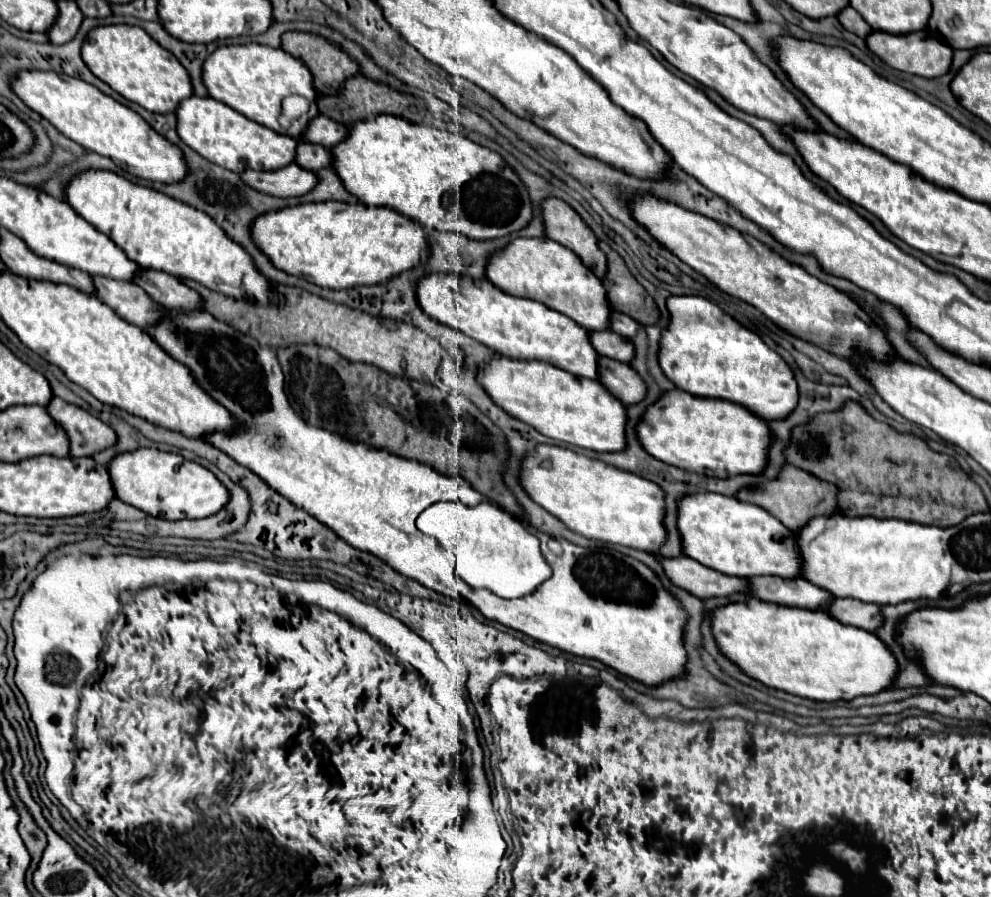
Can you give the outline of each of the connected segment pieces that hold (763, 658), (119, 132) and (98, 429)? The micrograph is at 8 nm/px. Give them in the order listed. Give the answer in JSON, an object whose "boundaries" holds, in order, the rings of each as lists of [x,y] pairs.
{"boundaries":[[[[750,598],[714,610],[712,628],[720,650],[750,678],[802,698],[836,702],[872,696],[892,688],[898,676],[894,654],[874,632],[844,626],[820,610]]],[[[24,70],[16,82],[12,82],[12,88],[26,106],[50,120],[66,138],[78,142],[90,152],[110,158],[116,166],[138,178],[178,182],[188,172],[188,166],[184,166],[184,154],[180,154],[178,146],[172,146],[172,142],[156,134],[140,114],[80,78],[56,72]]],[[[52,398],[48,412],[66,430],[70,438],[70,456],[92,456],[104,448],[116,444],[116,432],[104,424],[100,418],[92,416],[88,410],[76,404],[64,402],[62,398]]]]}

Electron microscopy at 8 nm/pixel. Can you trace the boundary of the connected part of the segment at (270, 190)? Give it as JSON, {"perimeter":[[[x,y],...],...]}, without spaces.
{"perimeter":[[[294,162],[284,166],[284,168],[270,170],[270,172],[246,170],[246,172],[242,172],[242,180],[248,186],[252,186],[252,188],[256,188],[260,192],[278,196],[278,198],[304,196],[318,184],[316,172],[304,170],[304,168],[296,166]]]}

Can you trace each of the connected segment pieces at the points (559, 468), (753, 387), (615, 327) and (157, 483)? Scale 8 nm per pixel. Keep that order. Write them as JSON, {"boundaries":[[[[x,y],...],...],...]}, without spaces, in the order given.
{"boundaries":[[[[538,446],[522,464],[520,480],[530,498],[562,520],[570,530],[592,540],[630,546],[652,554],[658,554],[666,542],[666,494],[656,482],[560,446]]],[[[672,296],[668,298],[668,310],[672,312],[672,320],[668,328],[662,332],[658,360],[664,374],[680,390],[686,390],[694,396],[722,398],[722,400],[736,402],[768,422],[786,418],[796,408],[798,384],[792,368],[784,362],[780,354],[770,350],[756,332],[744,328],[732,316],[724,314],[714,302],[700,296]]],[[[612,312],[612,318],[610,318],[610,330],[612,332],[618,332],[626,338],[634,338],[638,328],[642,328],[640,324],[636,324],[632,318],[628,318],[626,314],[620,314],[620,312]]],[[[138,448],[134,452],[118,454],[110,462],[110,476],[116,496],[122,502],[158,518],[206,518],[228,502],[226,486],[208,468],[186,460],[180,454],[160,452],[158,448]]]]}

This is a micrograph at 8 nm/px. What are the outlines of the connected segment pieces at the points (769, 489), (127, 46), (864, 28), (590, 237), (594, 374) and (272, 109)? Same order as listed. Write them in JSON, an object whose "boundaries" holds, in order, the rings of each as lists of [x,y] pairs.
{"boundaries":[[[[790,464],[782,468],[780,476],[774,482],[768,482],[764,486],[756,486],[756,488],[744,488],[742,492],[738,492],[736,498],[762,506],[772,516],[780,518],[780,522],[784,522],[784,526],[794,532],[798,532],[802,526],[806,526],[808,520],[812,520],[816,516],[830,516],[838,508],[838,490],[836,490],[836,486],[832,486],[832,482],[824,482],[824,480],[816,478],[814,474],[808,474],[806,470],[800,470]]],[[[114,24],[90,30],[82,46],[82,58],[100,80],[110,84],[126,100],[136,102],[150,112],[174,112],[184,98],[192,96],[192,80],[188,78],[188,72],[176,62],[172,52],[164,50],[140,26]]],[[[850,6],[844,8],[844,10],[838,14],[838,20],[840,20],[840,24],[842,24],[846,30],[858,34],[860,38],[866,38],[866,36],[870,34],[870,32],[868,32],[868,24],[864,22],[864,18],[860,18],[860,14],[858,14],[856,10],[852,10]]],[[[546,198],[542,204],[542,214],[546,236],[576,252],[586,268],[590,268],[598,278],[604,278],[606,256],[602,250],[598,254],[598,238],[580,214],[560,198]]],[[[458,274],[426,276],[416,284],[416,294],[422,310],[430,318],[450,328],[462,330],[470,338],[490,346],[502,356],[516,360],[542,360],[576,376],[580,374],[592,380],[600,378],[600,354],[590,342],[590,332],[568,316],[560,316],[546,304],[530,298],[510,296],[496,288],[490,280],[476,280]]],[[[242,44],[242,46],[222,46],[218,48],[212,56],[206,58],[204,62],[204,84],[208,88],[208,94],[234,110],[242,112],[246,118],[264,124],[266,128],[272,130],[282,130],[278,116],[282,112],[282,100],[290,94],[300,94],[308,100],[314,100],[310,104],[310,110],[292,120],[288,132],[294,138],[302,138],[308,122],[318,116],[318,106],[316,106],[316,90],[312,84],[312,74],[302,60],[290,56],[288,52],[272,46],[262,46],[262,44]]]]}

